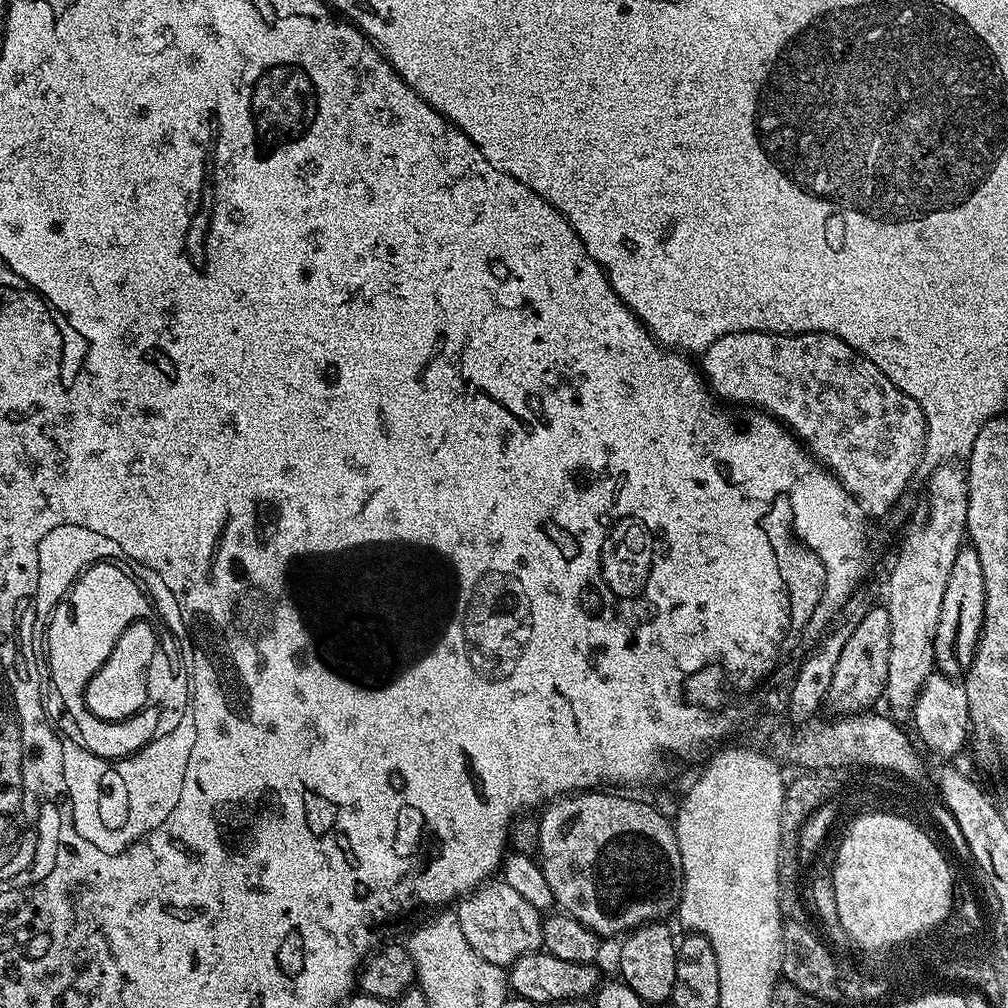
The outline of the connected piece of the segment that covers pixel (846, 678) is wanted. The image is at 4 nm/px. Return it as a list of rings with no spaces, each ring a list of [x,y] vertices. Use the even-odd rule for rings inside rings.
[[[869,607],[868,613],[854,626],[854,634],[842,646],[834,682],[828,691],[827,703],[836,714],[864,714],[884,696],[886,678],[890,674],[890,614],[887,607]]]

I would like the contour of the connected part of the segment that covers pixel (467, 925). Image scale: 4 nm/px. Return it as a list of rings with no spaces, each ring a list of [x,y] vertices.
[[[496,878],[481,884],[476,891],[463,897],[455,905],[454,911],[458,926],[462,926],[462,934],[466,934],[466,942],[470,942],[470,946],[482,954],[486,962],[510,966],[526,954],[541,951],[544,943],[542,914],[530,906],[530,902],[524,901],[503,879]]]

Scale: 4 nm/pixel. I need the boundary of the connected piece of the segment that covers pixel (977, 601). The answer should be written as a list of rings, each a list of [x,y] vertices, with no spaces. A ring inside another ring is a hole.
[[[961,546],[958,558],[954,558],[954,566],[950,570],[950,579],[946,582],[938,634],[934,634],[935,671],[939,675],[960,678],[967,673],[974,662],[985,610],[986,582],[982,579],[982,562],[978,559],[978,550],[971,546]]]

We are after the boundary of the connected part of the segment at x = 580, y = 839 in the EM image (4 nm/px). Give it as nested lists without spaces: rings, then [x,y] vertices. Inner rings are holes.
[[[580,790],[575,794],[565,794],[551,801],[539,813],[540,845],[538,863],[542,874],[546,874],[546,882],[550,882],[550,894],[554,894],[556,899],[555,907],[561,913],[573,916],[578,922],[582,922],[582,926],[586,926],[591,932],[595,932],[601,938],[607,938],[607,936],[620,938],[636,928],[641,928],[643,924],[655,924],[668,918],[664,916],[670,915],[671,912],[673,915],[680,906],[684,875],[682,874],[682,854],[678,850],[678,838],[676,837],[673,821],[659,812],[655,803],[648,802],[648,804],[643,804],[640,800],[627,800],[624,796],[611,796],[608,792],[611,791]]]

